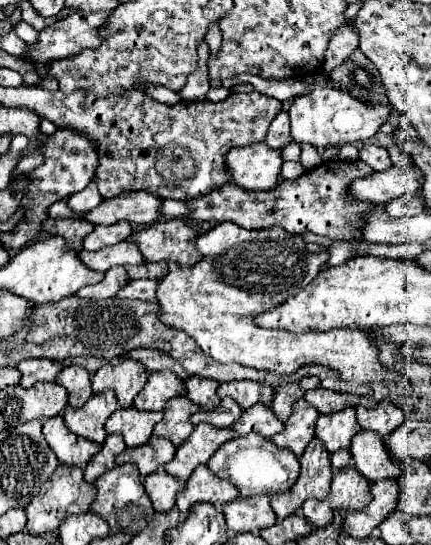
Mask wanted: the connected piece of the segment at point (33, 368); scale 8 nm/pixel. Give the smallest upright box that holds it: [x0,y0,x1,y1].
[17,358,61,388]

